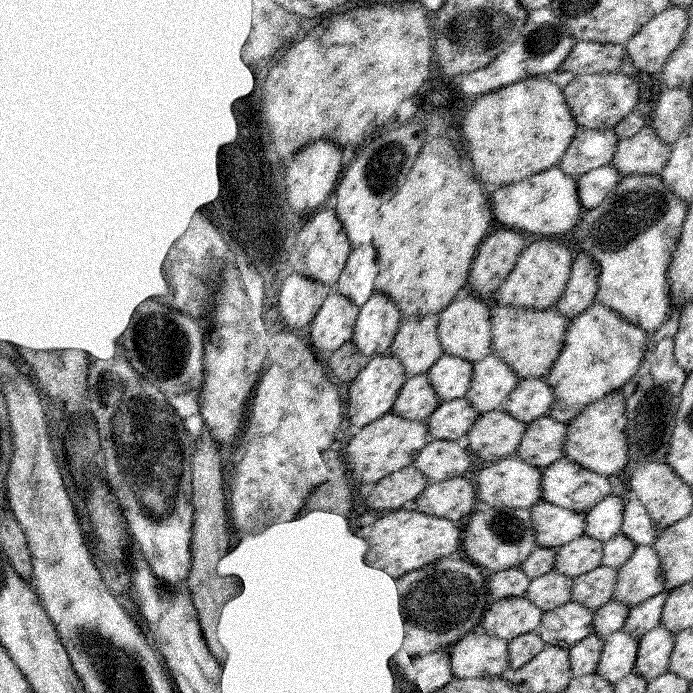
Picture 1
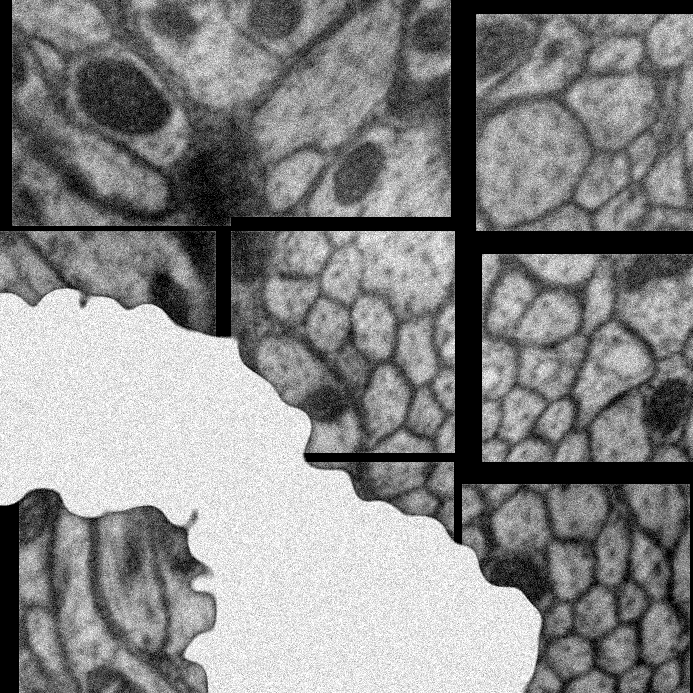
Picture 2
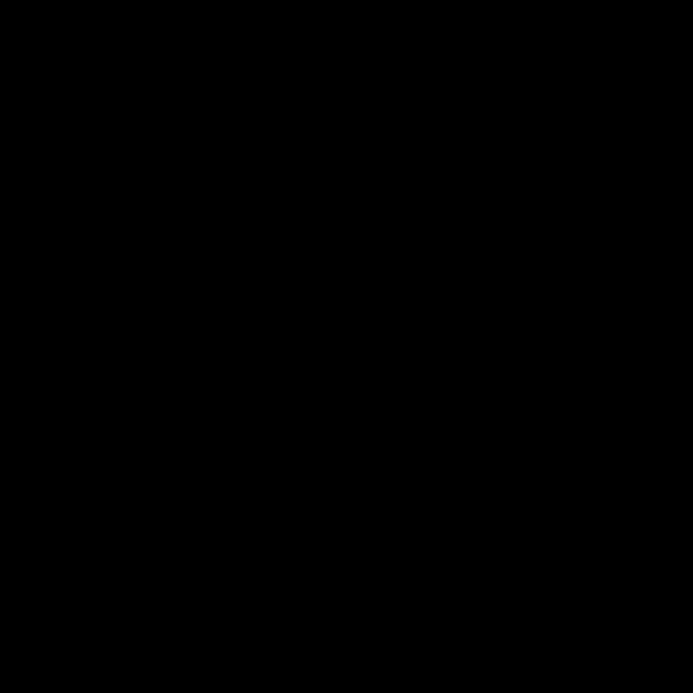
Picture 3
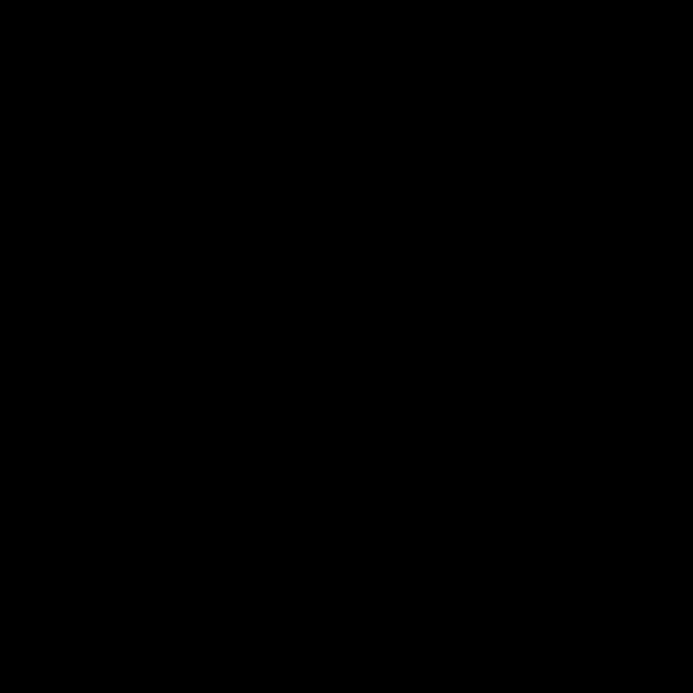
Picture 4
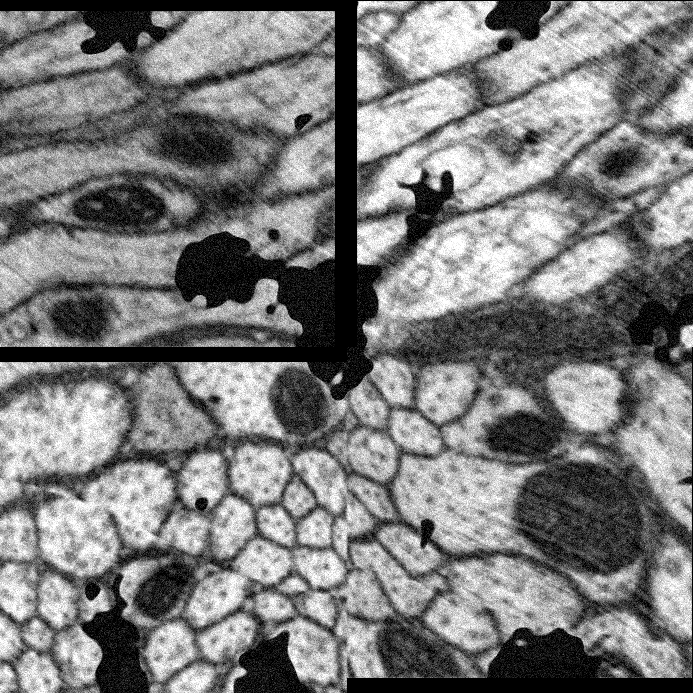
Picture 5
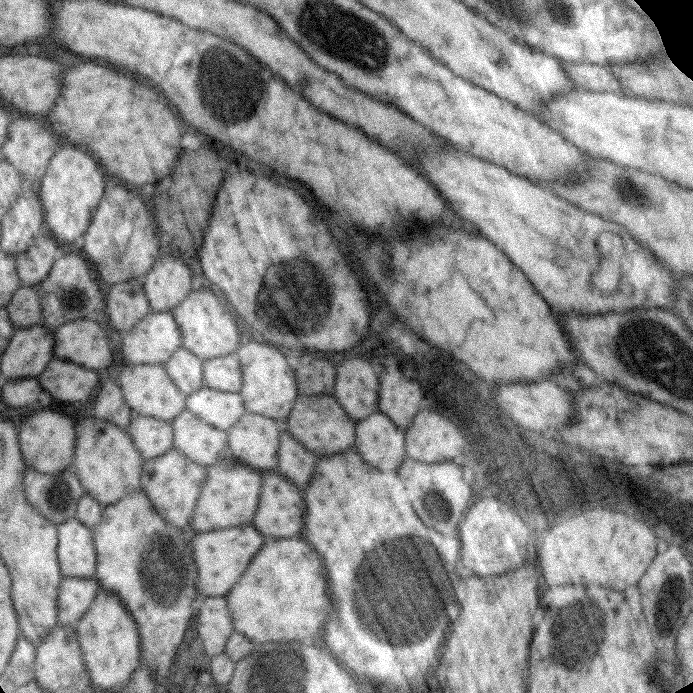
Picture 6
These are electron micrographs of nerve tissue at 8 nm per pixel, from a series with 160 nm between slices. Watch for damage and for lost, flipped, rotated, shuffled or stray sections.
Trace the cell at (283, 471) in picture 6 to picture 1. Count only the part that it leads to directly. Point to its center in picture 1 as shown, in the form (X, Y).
(417, 343)

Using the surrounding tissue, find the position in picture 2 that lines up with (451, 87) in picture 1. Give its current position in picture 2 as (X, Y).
(419, 89)

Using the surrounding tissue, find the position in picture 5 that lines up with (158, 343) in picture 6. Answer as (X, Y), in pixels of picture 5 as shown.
(240, 527)

